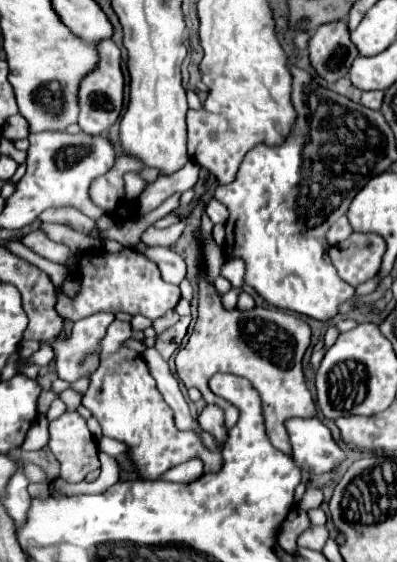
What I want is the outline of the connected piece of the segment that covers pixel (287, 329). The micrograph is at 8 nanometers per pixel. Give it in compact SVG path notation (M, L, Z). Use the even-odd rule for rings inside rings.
M204 259L200 261L200 271L202 275L198 277L196 283L198 319L188 339L188 345L180 349L176 355L176 373L186 387L195 387L201 392L206 404L220 405L224 409L226 429L232 429L236 425L240 411L210 390L208 385L210 375L222 371L250 379L250 383L260 393L268 439L276 449L290 455L290 441L284 429L284 421L288 417L316 415L316 405L312 401L310 391L306 389L302 373L302 357L310 345L310 327L306 325L306 321L274 309L264 309L264 307L254 307L248 311L224 309L222 297L212 295L212 291L218 289L206 277Z

